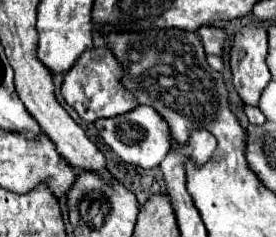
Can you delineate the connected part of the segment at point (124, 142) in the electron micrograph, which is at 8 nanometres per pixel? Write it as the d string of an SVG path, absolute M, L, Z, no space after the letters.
M138 105L134 111L118 115L118 137L102 137L104 143L126 163L138 165L142 169L158 167L160 161L170 151L170 127L164 117L148 105Z

